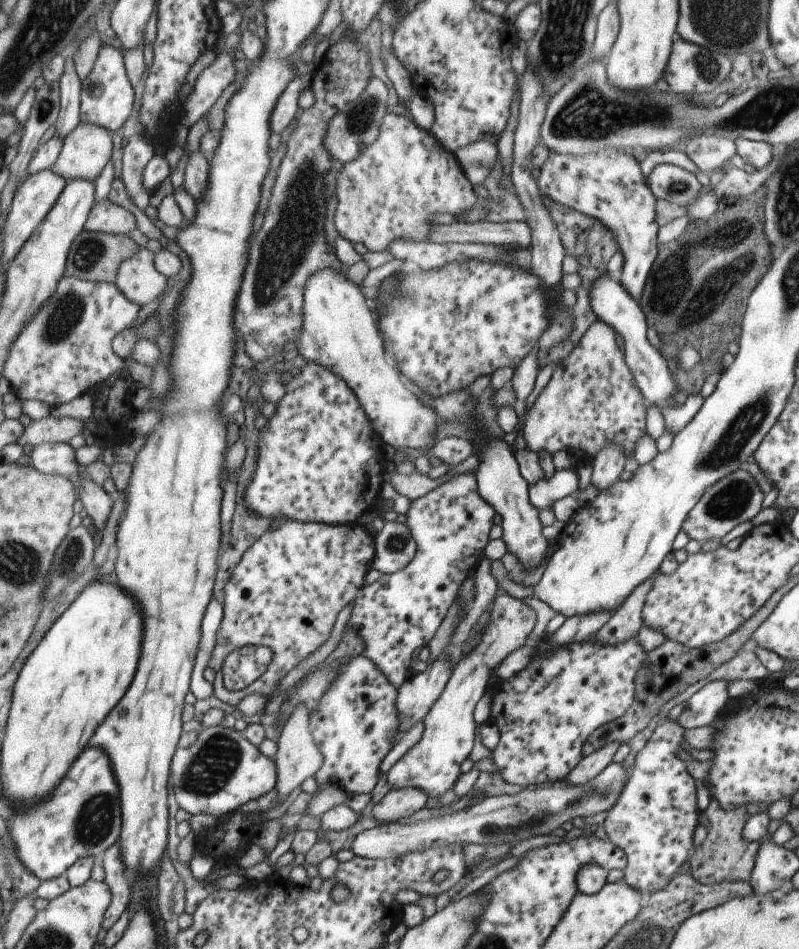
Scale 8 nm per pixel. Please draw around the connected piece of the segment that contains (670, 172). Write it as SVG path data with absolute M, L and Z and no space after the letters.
M658 163L647 177L654 196L686 206L704 190L694 173L669 163Z

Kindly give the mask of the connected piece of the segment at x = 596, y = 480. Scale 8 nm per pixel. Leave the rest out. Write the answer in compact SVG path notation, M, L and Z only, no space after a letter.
M610 441L595 456L591 482L599 488L599 491L604 491L619 481L620 473L626 469L626 462L627 456L620 443Z

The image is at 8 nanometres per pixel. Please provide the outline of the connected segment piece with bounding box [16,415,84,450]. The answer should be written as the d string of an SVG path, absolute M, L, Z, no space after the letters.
M48 415L46 418L32 421L16 443L21 444L25 450L45 442L70 443L72 438L83 430L84 420Z

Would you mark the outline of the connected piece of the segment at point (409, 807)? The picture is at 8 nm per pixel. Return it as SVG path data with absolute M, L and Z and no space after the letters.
M416 787L390 789L386 795L367 813L372 824L391 823L412 816L414 812L426 807L426 791Z

